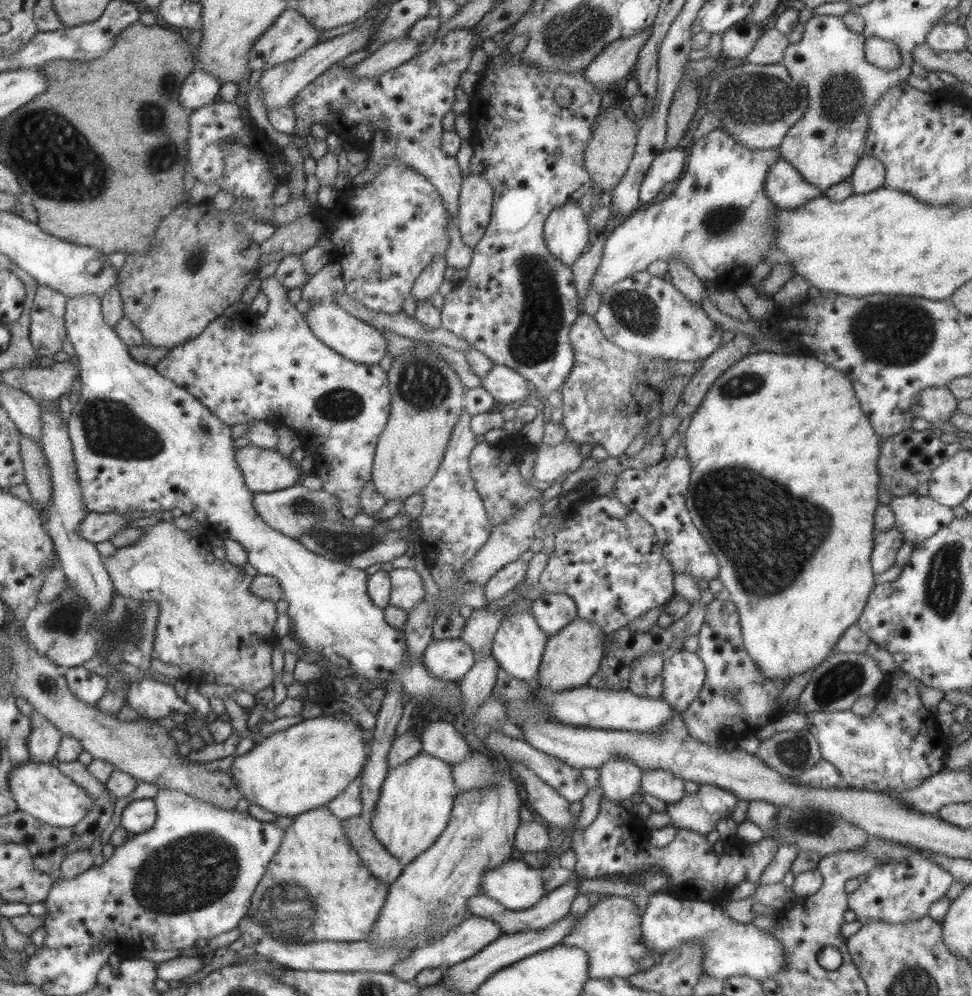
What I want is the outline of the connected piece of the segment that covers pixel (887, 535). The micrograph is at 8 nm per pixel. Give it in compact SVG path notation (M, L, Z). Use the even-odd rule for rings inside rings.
M894 527L875 533L872 555L870 556L873 575L883 573L894 566L898 548L903 543L901 533Z

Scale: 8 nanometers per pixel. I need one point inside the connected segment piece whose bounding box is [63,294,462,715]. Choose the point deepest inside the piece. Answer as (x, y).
(139, 442)

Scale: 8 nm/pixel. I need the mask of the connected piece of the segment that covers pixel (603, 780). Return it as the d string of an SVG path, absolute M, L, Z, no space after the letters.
M616 756L603 762L597 773L599 774L600 786L603 789L603 798L613 803L619 804L620 800L627 800L633 794L641 791L642 771L635 765L635 762L631 762L626 756Z

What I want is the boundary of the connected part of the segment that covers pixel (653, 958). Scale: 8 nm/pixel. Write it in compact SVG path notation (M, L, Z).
M604 896L601 900L596 899L594 904L587 908L574 922L570 933L567 933L558 944L583 950L589 964L589 979L625 979L643 970L649 970L662 957L650 954L642 943L640 916L634 903L626 896Z

